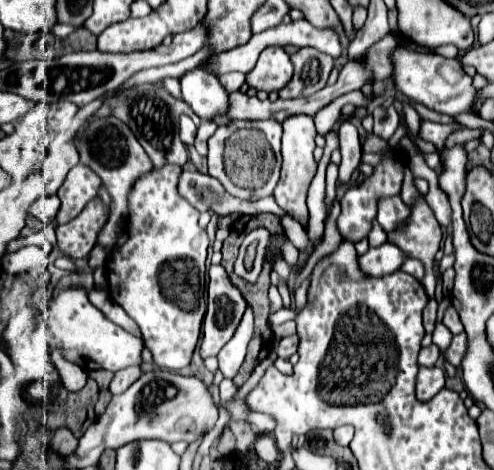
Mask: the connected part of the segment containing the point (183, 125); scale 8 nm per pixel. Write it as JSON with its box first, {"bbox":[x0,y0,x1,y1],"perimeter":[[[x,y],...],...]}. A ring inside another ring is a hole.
{"bbox":[180,116,196,146],"perimeter":[[[184,116],[184,118],[180,118],[180,134],[182,136],[186,136],[186,146],[190,146],[192,142],[194,142],[194,136],[196,136],[196,126],[194,126],[194,122],[188,118],[188,116]]]}

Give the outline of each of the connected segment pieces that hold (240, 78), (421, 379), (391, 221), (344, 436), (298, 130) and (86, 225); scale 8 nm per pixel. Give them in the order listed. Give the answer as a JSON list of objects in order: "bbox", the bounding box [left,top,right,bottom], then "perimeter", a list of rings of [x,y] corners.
[{"bbox":[219,72,245,92],"perimeter":[[[231,72],[219,77],[219,81],[228,92],[234,92],[245,82],[245,75],[240,72]]]},{"bbox":[416,366,444,402],"perimeter":[[[420,366],[418,370],[418,376],[416,376],[416,398],[420,402],[428,402],[432,396],[436,396],[442,388],[444,388],[444,370],[432,366],[432,368],[426,368],[426,366]]]},{"bbox":[378,196,410,234],"perimeter":[[[394,196],[394,198],[386,198],[386,200],[380,200],[380,206],[378,206],[378,224],[382,226],[382,230],[388,234],[388,232],[394,232],[400,224],[404,224],[406,220],[410,218],[410,208],[400,200],[400,196]]]},{"bbox":[334,426,354,446],"perimeter":[[[340,426],[340,428],[334,430],[334,442],[340,444],[340,446],[348,446],[350,440],[352,440],[352,436],[354,436],[352,426]]]},{"bbox":[274,114,316,224],"perimeter":[[[300,114],[286,118],[282,122],[284,126],[284,136],[282,136],[282,168],[280,168],[280,180],[274,188],[274,198],[276,202],[294,214],[302,224],[308,222],[308,210],[306,210],[306,190],[316,174],[316,162],[314,162],[314,138],[316,138],[316,126],[314,118]]]},{"bbox":[58,198,106,258],"perimeter":[[[94,198],[72,222],[58,226],[58,248],[70,258],[86,258],[96,244],[96,236],[106,224],[106,206]]]}]

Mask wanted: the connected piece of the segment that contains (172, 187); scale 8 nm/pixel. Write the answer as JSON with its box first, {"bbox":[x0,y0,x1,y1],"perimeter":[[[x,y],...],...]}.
{"bbox":[106,164,210,370],"perimeter":[[[166,164],[152,168],[140,176],[128,194],[128,240],[116,246],[106,264],[108,270],[108,294],[118,302],[126,314],[140,326],[142,338],[152,352],[154,364],[168,370],[180,370],[190,364],[192,352],[200,338],[200,326],[206,310],[206,286],[204,286],[204,262],[210,246],[206,230],[198,226],[200,212],[178,194],[178,178],[182,166]]]}

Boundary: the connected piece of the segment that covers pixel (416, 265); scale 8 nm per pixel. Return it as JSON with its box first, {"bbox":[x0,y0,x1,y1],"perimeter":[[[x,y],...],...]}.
{"bbox":[400,260,424,280],"perimeter":[[[406,260],[402,266],[400,266],[400,270],[402,272],[408,272],[408,274],[412,274],[414,278],[418,278],[418,280],[422,280],[424,278],[424,268],[420,266],[420,262],[416,262],[416,260]]]}

